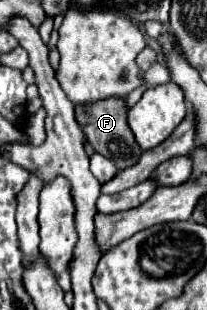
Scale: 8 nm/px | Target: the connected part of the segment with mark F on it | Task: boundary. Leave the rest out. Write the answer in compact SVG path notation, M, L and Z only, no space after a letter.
M111 97L111 99L99 101L99 103L87 103L83 107L75 107L75 119L81 125L89 145L93 147L93 151L97 151L97 153L105 155L107 159L111 159L117 165L117 169L131 167L139 161L143 151L137 145L135 137L133 137L133 133L127 125L127 109L125 109L123 99Z

